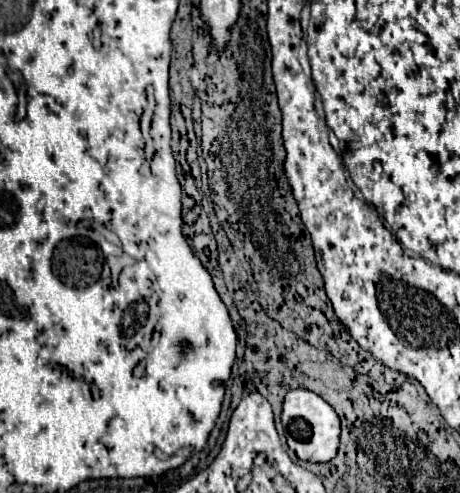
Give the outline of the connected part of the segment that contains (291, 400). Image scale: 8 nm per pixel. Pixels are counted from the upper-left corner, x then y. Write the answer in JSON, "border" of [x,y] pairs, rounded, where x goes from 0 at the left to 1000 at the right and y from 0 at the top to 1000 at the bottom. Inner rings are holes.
{"border":[[[643,787],[622,799],[617,811],[617,836],[613,836],[613,860],[622,868],[622,888],[630,913],[643,917],[652,933],[665,937],[717,937],[735,921],[735,901],[739,901],[739,848],[730,832],[700,811],[691,799],[665,791],[665,787]]]}

